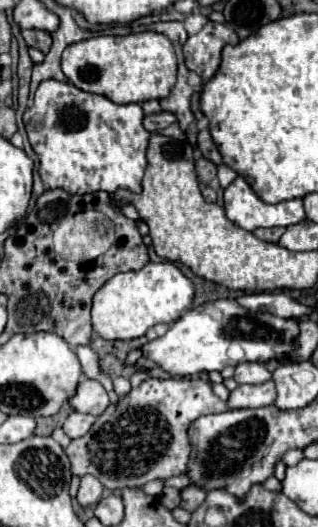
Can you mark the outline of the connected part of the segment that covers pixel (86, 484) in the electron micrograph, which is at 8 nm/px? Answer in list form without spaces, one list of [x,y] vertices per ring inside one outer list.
[[[85,475],[85,477],[81,479],[81,485],[79,485],[77,501],[79,501],[79,505],[89,507],[89,505],[99,503],[101,493],[103,493],[103,485],[101,485],[101,481],[99,481],[97,477],[93,477],[93,475]]]

